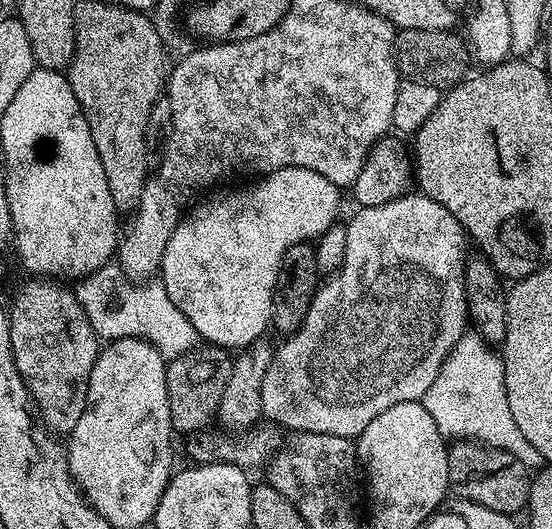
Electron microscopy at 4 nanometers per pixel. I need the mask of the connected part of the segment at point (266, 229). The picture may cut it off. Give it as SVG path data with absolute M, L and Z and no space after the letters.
M303 166L280 168L274 170L271 174L263 174L257 180L251 182L254 183L251 186L244 187L243 190L230 190L227 194L212 199L210 206L196 207L197 205L195 205L179 222L177 228L172 232L172 236L168 236L168 244L164 248L162 269L160 271L160 285L166 290L167 299L177 310L184 312L184 316L188 316L192 328L196 328L199 339L205 340L212 346L224 346L231 352L252 345L256 339L267 333L266 329L268 331L271 329L272 300L276 288L276 272L280 272L280 256L284 256L284 252L288 252L288 248L292 248L292 244L317 240L340 218L338 216L339 186L332 184L332 180L324 180L324 176L320 176L320 172L312 172L312 168L304 168Z

